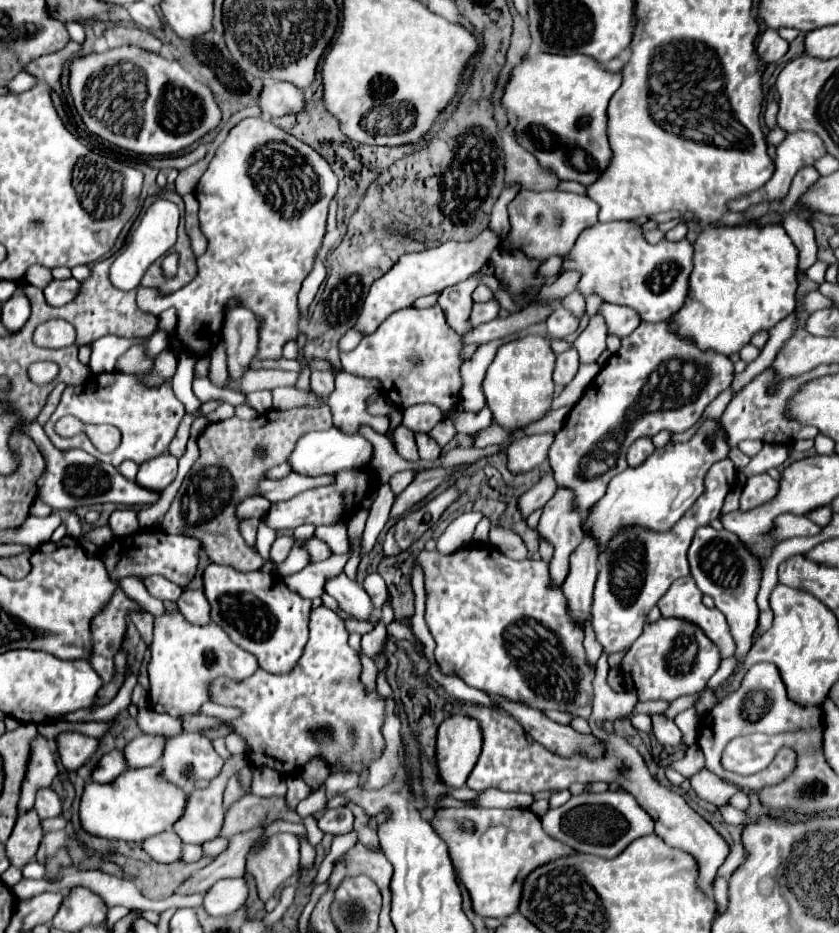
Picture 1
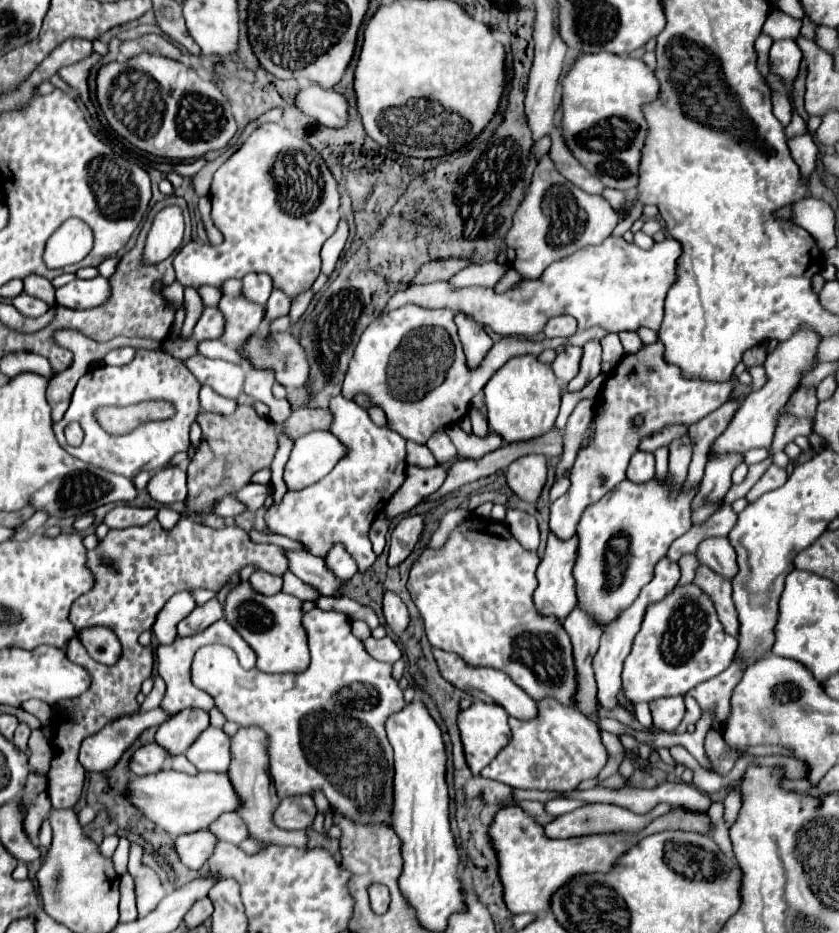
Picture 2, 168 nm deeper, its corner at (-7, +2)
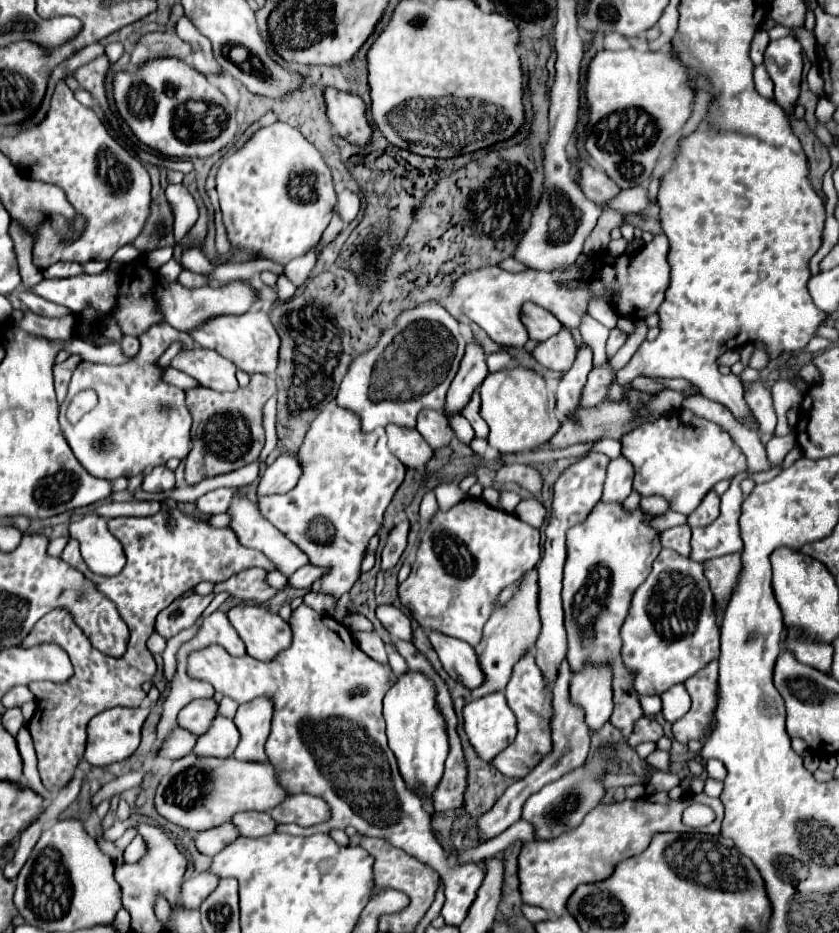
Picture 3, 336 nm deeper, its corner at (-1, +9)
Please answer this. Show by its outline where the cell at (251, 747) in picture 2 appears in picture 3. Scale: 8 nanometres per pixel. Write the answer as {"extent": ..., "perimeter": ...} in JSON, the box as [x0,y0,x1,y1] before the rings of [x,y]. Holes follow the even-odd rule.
{"extent":[233,697,271,763],"perimeter":[[[265,697],[249,701],[247,705],[239,705],[233,721],[241,733],[241,741],[233,753],[233,759],[269,763],[265,755],[265,741],[271,731],[271,717],[271,701]]]}

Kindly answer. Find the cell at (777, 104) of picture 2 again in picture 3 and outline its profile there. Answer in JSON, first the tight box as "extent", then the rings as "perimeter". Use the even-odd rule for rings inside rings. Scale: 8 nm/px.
{"extent":[755,65,773,99],"perimeter":[[[759,65],[759,67],[755,67],[755,89],[763,95],[763,97],[767,97],[767,99],[771,99],[773,97],[773,81],[771,81],[771,77],[767,75],[767,71],[765,71],[765,65]]]}

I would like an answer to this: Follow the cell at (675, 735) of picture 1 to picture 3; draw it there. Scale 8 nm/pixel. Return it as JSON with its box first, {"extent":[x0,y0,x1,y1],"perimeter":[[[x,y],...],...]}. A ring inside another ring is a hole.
{"extent":[661,685,691,723],"perimeter":[[[673,685],[665,693],[661,693],[661,701],[663,701],[661,713],[671,723],[675,723],[679,717],[683,717],[691,705],[691,699],[683,685]]]}

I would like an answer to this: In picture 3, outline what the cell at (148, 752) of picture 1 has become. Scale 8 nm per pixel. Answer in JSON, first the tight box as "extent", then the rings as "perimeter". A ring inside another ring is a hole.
{"extent":[177,699,217,735],"perimeter":[[[195,699],[179,711],[177,727],[187,729],[193,735],[205,733],[215,713],[217,713],[217,703],[213,699]]]}

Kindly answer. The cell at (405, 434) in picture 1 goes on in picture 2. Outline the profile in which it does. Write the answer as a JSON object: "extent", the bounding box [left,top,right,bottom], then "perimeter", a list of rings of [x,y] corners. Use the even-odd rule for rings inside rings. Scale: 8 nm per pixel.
{"extent":[407,442,437,468],"perimeter":[[[407,442],[407,464],[419,466],[419,468],[433,468],[437,466],[433,454],[429,452],[427,446],[423,444],[415,444],[415,442]]]}

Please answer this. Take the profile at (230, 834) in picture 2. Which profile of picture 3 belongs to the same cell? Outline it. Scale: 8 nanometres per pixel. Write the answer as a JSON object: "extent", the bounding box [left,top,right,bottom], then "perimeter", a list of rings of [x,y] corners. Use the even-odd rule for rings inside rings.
{"extent":[231,811,277,837],"perimeter":[[[245,811],[245,813],[235,813],[231,817],[231,825],[235,825],[243,837],[263,837],[271,835],[277,823],[271,819],[269,813]]]}

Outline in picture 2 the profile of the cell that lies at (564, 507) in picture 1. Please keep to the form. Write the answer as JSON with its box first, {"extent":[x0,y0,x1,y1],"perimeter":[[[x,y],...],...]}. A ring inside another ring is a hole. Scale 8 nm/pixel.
{"extent":[533,534,577,620],"perimeter":[[[549,534],[545,556],[537,568],[537,590],[533,592],[533,602],[537,612],[541,616],[553,616],[557,620],[565,620],[565,616],[575,608],[577,596],[575,596],[575,578],[573,578],[573,566],[577,556],[577,536],[571,540],[559,540],[555,534]]]}

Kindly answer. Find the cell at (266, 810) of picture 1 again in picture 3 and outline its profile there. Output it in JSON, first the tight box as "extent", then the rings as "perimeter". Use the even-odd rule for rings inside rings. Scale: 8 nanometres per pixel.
{"extent":[271,793,329,827],"perimeter":[[[301,793],[301,795],[287,795],[285,801],[271,811],[271,817],[277,823],[297,823],[301,827],[309,827],[325,821],[327,813],[329,809],[323,799]]]}

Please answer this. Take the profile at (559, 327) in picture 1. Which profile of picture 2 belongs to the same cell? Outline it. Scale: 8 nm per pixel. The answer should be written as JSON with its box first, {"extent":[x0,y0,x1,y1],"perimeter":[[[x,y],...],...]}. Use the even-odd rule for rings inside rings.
{"extent":[545,316,577,338],"perimeter":[[[557,316],[545,324],[545,336],[547,338],[571,336],[575,330],[577,330],[577,322],[571,316]]]}

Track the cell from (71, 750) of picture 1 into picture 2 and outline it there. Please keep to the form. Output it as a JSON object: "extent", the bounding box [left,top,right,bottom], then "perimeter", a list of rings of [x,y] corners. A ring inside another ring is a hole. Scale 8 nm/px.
{"extent":[79,708,169,772],"perimeter":[[[161,708],[143,712],[143,714],[135,714],[135,716],[117,718],[113,722],[105,724],[97,734],[93,734],[93,736],[89,736],[89,738],[83,740],[81,752],[79,752],[79,762],[83,764],[83,768],[87,772],[105,772],[105,770],[111,770],[121,760],[121,756],[133,746],[133,742],[139,738],[141,732],[145,732],[151,726],[161,726],[165,720],[169,720],[169,716]]]}

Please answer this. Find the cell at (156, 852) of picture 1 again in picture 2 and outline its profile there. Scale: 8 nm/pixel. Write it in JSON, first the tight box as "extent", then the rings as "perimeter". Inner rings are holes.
{"extent":[175,830,217,870],"perimeter":[[[209,830],[183,834],[183,836],[179,836],[175,840],[177,854],[181,856],[183,864],[187,868],[193,868],[193,870],[199,870],[199,868],[203,868],[207,864],[209,856],[213,854],[215,844],[217,844],[217,838]]]}

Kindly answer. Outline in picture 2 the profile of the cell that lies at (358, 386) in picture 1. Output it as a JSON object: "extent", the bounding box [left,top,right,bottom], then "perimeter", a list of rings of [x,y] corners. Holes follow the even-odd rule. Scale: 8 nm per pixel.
{"extent":[265,396,406,572],"perimeter":[[[335,396],[329,410],[333,412],[329,432],[345,444],[345,456],[321,482],[299,492],[287,492],[279,504],[271,504],[265,510],[265,522],[271,532],[301,542],[307,552],[319,558],[325,558],[333,544],[343,544],[357,562],[359,572],[367,572],[375,562],[369,528],[405,480],[406,440],[375,426],[367,412],[361,412],[355,402],[343,396]]]}

